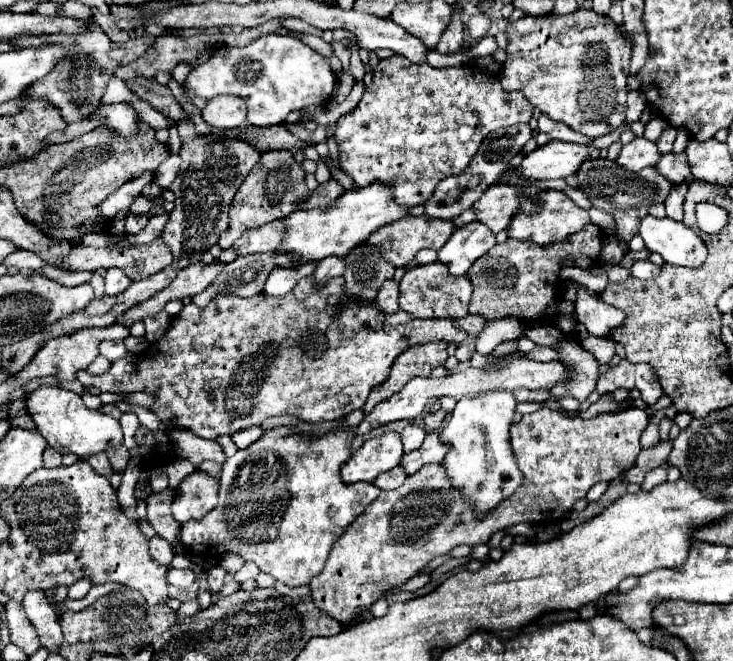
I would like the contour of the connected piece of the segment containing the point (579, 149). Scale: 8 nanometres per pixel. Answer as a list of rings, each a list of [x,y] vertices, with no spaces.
[[[552,140],[546,146],[536,148],[528,156],[524,156],[522,164],[518,168],[512,168],[510,172],[518,172],[526,180],[568,178],[576,174],[586,160],[590,160],[586,146]]]

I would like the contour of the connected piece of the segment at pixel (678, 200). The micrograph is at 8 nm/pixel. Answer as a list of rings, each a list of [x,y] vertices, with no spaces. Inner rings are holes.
[[[678,184],[674,188],[674,192],[670,192],[670,196],[664,202],[666,204],[666,216],[676,220],[676,222],[682,222],[682,216],[684,216],[682,202],[684,202],[684,194],[686,194],[686,186],[688,184]]]

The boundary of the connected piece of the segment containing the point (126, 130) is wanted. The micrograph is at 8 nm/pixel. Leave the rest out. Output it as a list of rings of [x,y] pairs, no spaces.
[[[126,102],[120,104],[110,104],[110,106],[100,106],[96,114],[92,114],[90,118],[98,118],[104,116],[106,118],[106,126],[114,128],[120,136],[134,136],[136,128],[138,128],[138,116],[134,112],[134,108]]]

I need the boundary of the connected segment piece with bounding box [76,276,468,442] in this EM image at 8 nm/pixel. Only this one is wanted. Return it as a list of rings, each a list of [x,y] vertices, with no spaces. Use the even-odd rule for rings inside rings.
[[[312,276],[302,278],[296,288],[282,298],[272,298],[268,294],[250,298],[220,294],[204,310],[186,304],[182,312],[172,318],[170,330],[160,342],[152,342],[142,356],[128,352],[124,358],[114,360],[108,372],[94,376],[82,370],[76,378],[86,386],[96,386],[100,392],[124,396],[132,392],[154,394],[156,400],[148,410],[164,424],[168,442],[170,432],[176,428],[186,428],[200,438],[218,438],[258,426],[270,416],[296,416],[310,424],[340,420],[364,406],[372,388],[388,378],[392,362],[406,348],[436,340],[462,344],[468,338],[464,330],[454,326],[454,320],[422,320],[402,310],[394,316],[382,316],[374,312],[374,304],[354,308],[354,304],[342,296],[342,276],[332,278],[318,292],[312,290],[312,282]]]

